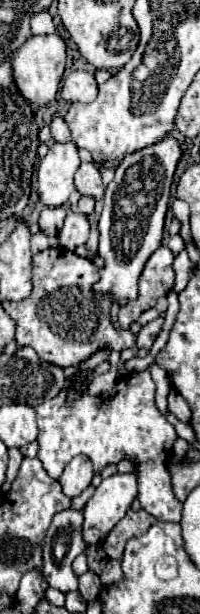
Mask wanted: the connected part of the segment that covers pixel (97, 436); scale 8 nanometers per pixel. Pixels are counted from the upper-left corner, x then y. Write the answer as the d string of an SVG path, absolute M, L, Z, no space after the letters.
M149 370L131 372L129 376L119 378L117 386L111 392L105 392L105 396L81 394L81 400L67 402L67 394L63 390L57 398L43 402L35 410L39 422L37 442L41 446L37 458L51 478L57 480L63 474L63 468L77 454L89 456L95 472L101 472L111 462L117 464L119 460L129 458L139 474L137 498L143 510L161 522L181 520L181 502L175 498L171 474L167 470L177 432L175 426L157 410L155 382Z

